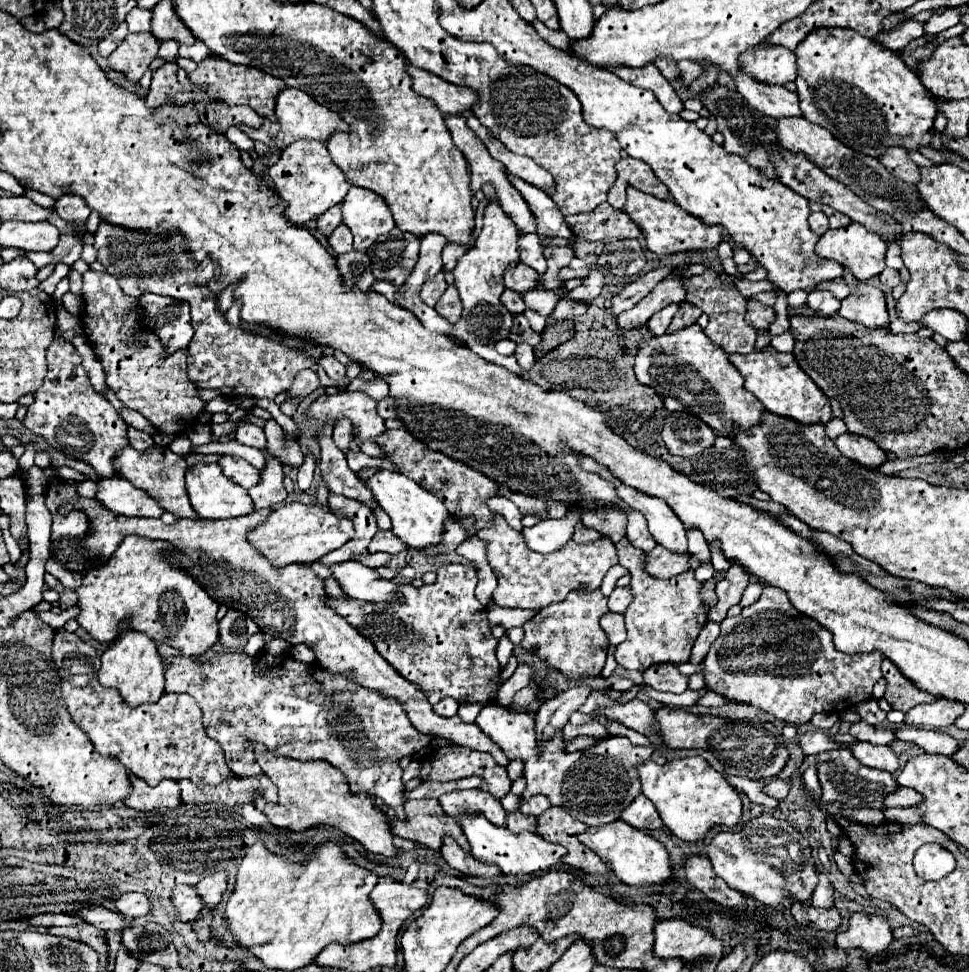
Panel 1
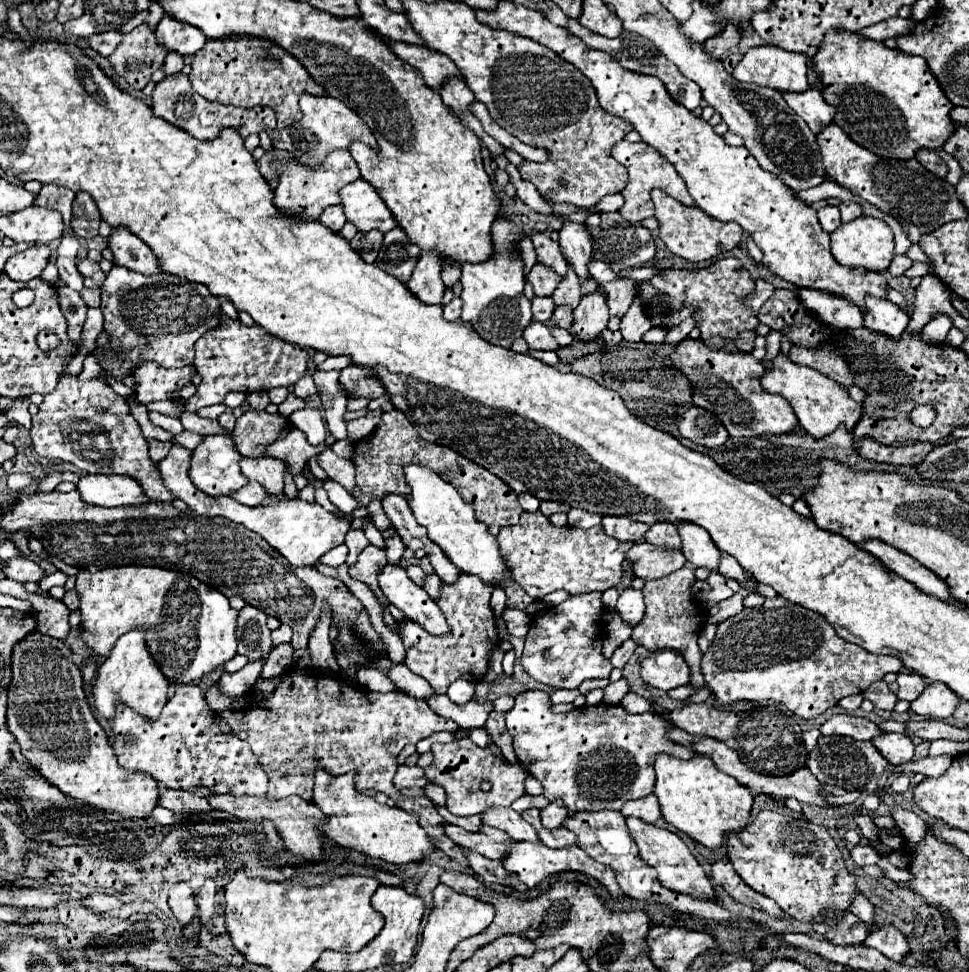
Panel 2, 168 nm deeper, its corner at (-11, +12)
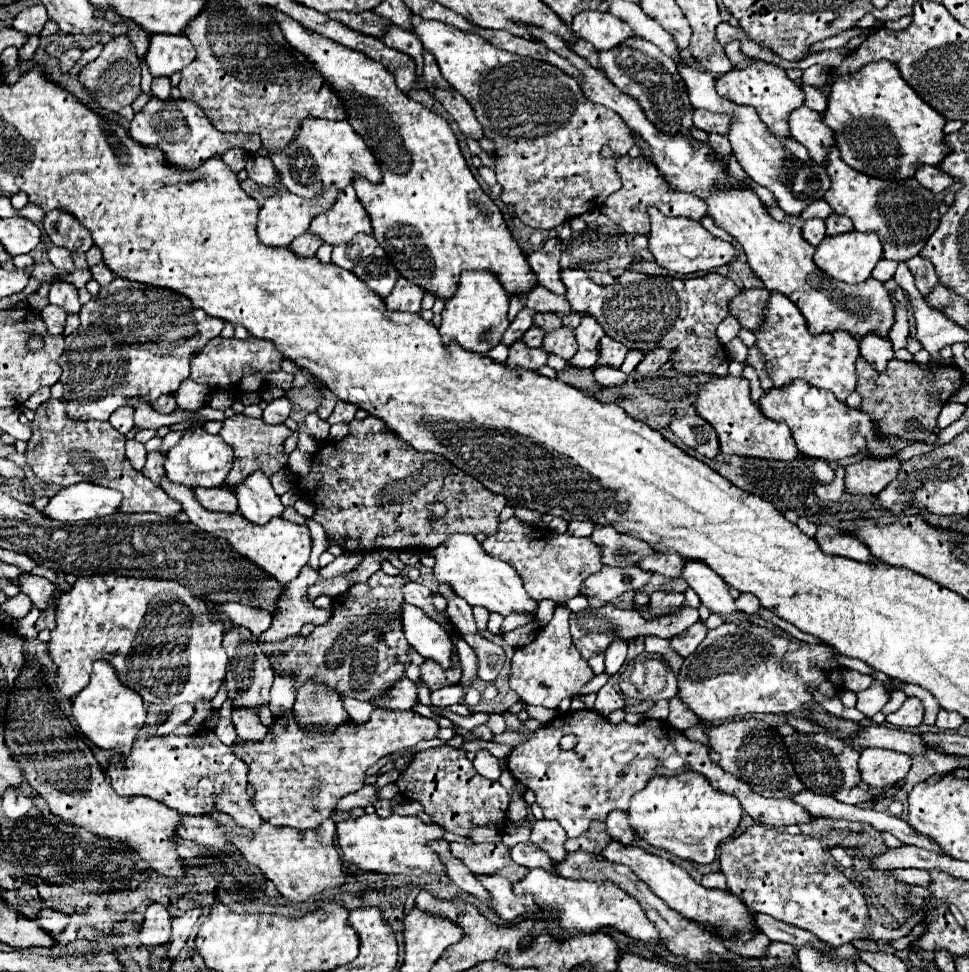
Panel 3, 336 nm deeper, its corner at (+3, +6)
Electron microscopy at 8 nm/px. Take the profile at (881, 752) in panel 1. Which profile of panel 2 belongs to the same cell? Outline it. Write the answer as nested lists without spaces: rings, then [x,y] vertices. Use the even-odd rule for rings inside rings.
[[[887,732],[887,734],[883,734],[883,738],[873,738],[871,742],[881,752],[881,756],[893,766],[899,766],[899,764],[913,760],[915,746],[909,740],[909,736],[905,736],[905,734]]]

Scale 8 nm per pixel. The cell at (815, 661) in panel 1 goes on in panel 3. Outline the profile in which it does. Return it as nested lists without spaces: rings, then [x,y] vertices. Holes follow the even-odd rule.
[[[725,622],[719,628],[709,630],[709,634],[705,636],[705,640],[697,646],[697,652],[693,652],[693,656],[687,656],[681,672],[677,676],[679,682],[679,698],[705,722],[713,722],[713,720],[725,720],[725,718],[737,718],[741,714],[749,714],[749,712],[771,712],[771,714],[793,714],[793,712],[809,712],[813,710],[815,704],[815,696],[811,690],[817,690],[823,696],[839,696],[845,690],[845,668],[839,666],[837,658],[835,658],[835,650],[827,644],[807,644],[795,638],[787,638],[787,636],[779,636],[775,634],[771,628],[761,626],[761,624],[749,624],[749,626],[741,626],[741,624],[733,624],[733,622]]]

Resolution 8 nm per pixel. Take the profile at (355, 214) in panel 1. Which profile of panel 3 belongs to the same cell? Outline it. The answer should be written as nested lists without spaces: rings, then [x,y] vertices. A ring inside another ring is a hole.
[[[351,184],[339,192],[337,200],[327,212],[313,218],[309,230],[333,246],[347,244],[359,232],[373,234],[371,220]]]

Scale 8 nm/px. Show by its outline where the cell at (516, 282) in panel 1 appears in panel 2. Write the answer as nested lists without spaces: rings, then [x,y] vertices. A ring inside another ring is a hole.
[[[535,264],[527,276],[527,282],[533,286],[535,296],[551,296],[559,286],[561,278],[553,270],[547,270],[543,264]]]

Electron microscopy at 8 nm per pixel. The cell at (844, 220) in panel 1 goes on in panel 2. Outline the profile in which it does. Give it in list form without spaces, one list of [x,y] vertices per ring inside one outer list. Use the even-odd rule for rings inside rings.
[[[841,202],[839,210],[841,210],[841,220],[843,222],[851,222],[851,220],[863,216],[863,210],[857,202]]]

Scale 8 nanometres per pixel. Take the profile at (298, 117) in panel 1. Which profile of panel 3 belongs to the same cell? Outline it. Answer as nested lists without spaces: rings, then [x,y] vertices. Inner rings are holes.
[[[309,118],[301,120],[299,134],[285,146],[281,152],[269,152],[277,168],[279,182],[287,186],[289,192],[301,198],[315,198],[327,184],[337,184],[343,190],[355,176],[363,176],[371,182],[381,180],[381,170],[377,160],[373,158],[371,150],[363,142],[363,138],[353,132],[347,120],[323,120],[323,118]]]

